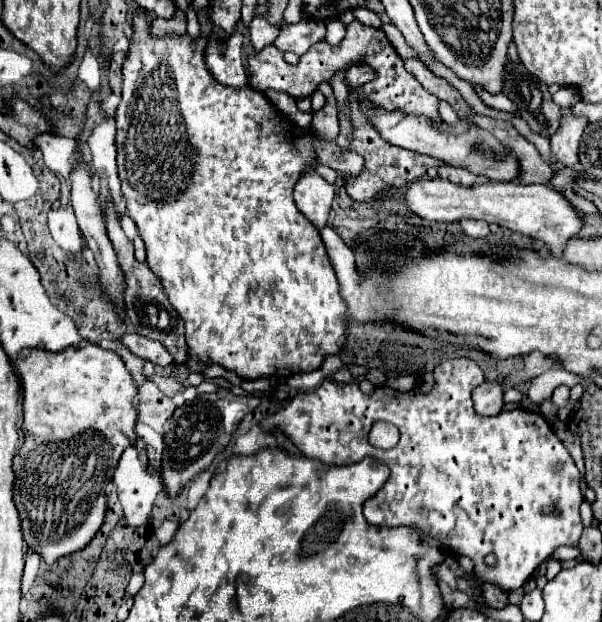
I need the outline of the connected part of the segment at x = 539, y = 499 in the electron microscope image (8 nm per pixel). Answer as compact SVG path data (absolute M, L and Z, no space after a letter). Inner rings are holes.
M452 358L452 360L442 360L436 368L434 368L434 380L436 380L436 386L428 392L428 394L422 394L418 388L410 390L410 392L400 392L400 390L394 390L394 388L388 388L388 386L378 386L376 388L376 394L372 396L364 396L360 390L358 390L358 384L356 382L350 382L350 384L336 384L332 380L324 380L322 386L318 386L314 392L300 392L296 394L294 398L290 398L284 408L272 416L266 416L264 420L260 420L260 428L274 434L276 430L284 432L292 444L306 456L306 458L314 458L314 460L320 460L324 464L330 464L330 466L348 466L348 464L354 464L354 462L360 462L364 458L374 458L374 460L380 460L384 462L388 468L390 468L390 478L388 482L384 484L382 490L378 490L372 498L368 498L362 506L362 512L364 512L364 518L368 524L376 524L376 526L410 526L410 528L416 528L416 530L426 530L426 536L432 536L440 546L442 550L448 554L448 556L468 556L472 558L474 562L474 574L482 580L482 582L490 582L490 584L498 584L504 592L510 592L510 590L516 590L516 588L522 588L524 582L532 576L532 572L562 544L566 546L576 546L578 544L578 538L582 534L582 522L580 522L580 502L582 502L582 492L580 492L580 472L572 460L572 456L568 454L566 446L558 440L558 436L554 434L554 430L548 426L546 418L538 412L530 412L530 410L522 410L522 408L514 408L514 410L504 410L496 416L478 416L472 408L472 398L470 398L470 392L482 384L482 370L470 360L470 358ZM376 420L384 420L384 422L390 422L394 424L398 430L400 430L400 442L392 448L392 450L378 450L374 446L370 446L368 442L368 432L370 432L370 426L372 422ZM544 506L558 506L560 510L560 516L552 516L552 514L544 514L542 508ZM494 552L498 562L494 568L488 568L484 564L484 556Z

